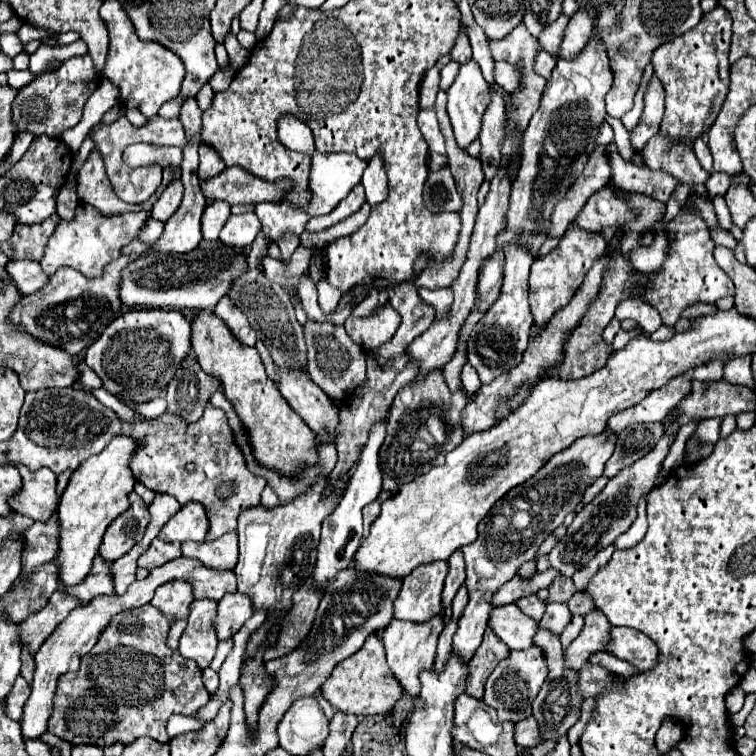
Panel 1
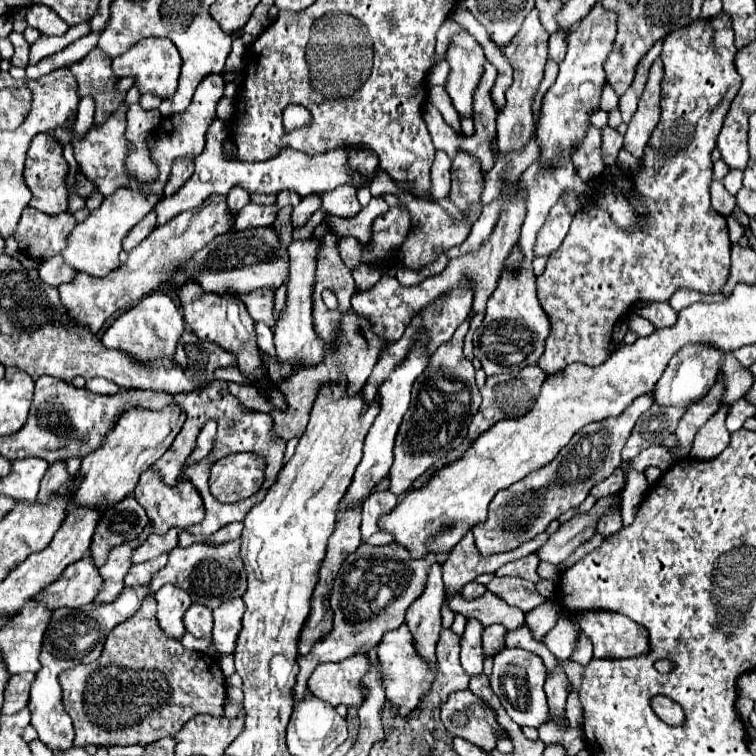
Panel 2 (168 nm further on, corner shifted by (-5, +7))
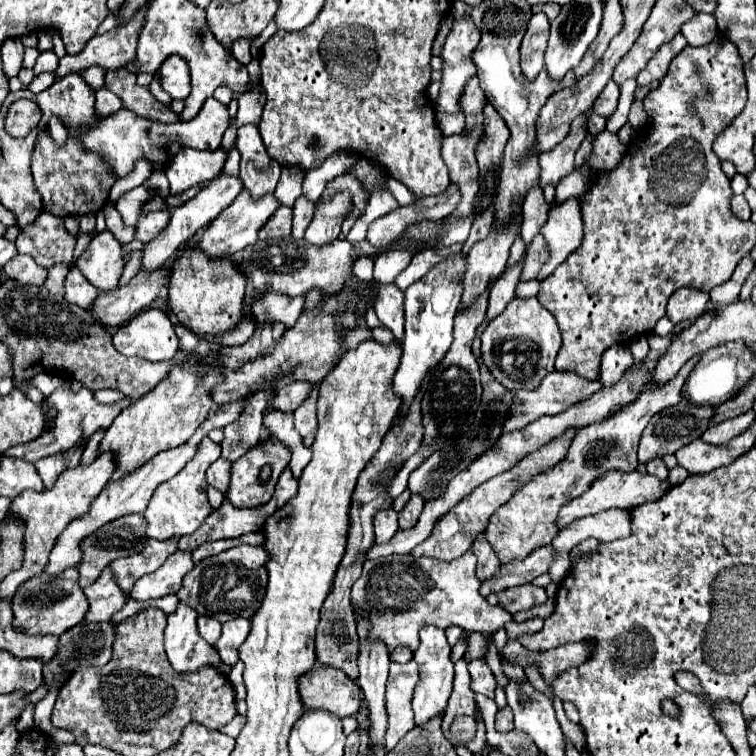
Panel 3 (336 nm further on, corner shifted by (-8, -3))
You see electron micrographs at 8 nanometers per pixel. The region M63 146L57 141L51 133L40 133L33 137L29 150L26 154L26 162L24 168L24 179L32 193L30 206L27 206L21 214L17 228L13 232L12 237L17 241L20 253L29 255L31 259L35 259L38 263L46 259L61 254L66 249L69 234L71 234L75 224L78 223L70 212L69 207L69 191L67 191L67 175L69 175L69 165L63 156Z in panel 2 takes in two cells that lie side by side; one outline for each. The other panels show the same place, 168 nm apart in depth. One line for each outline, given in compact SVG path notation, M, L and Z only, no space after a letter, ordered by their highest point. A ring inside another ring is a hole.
M40 133L33 137L26 154L24 179L32 193L30 207L43 214L57 215L64 213L69 207L69 191L67 191L67 175L69 165L63 156L63 146L51 133Z
M27 206L12 237L17 241L20 253L40 263L66 249L69 234L76 223L73 214L68 211L47 215Z

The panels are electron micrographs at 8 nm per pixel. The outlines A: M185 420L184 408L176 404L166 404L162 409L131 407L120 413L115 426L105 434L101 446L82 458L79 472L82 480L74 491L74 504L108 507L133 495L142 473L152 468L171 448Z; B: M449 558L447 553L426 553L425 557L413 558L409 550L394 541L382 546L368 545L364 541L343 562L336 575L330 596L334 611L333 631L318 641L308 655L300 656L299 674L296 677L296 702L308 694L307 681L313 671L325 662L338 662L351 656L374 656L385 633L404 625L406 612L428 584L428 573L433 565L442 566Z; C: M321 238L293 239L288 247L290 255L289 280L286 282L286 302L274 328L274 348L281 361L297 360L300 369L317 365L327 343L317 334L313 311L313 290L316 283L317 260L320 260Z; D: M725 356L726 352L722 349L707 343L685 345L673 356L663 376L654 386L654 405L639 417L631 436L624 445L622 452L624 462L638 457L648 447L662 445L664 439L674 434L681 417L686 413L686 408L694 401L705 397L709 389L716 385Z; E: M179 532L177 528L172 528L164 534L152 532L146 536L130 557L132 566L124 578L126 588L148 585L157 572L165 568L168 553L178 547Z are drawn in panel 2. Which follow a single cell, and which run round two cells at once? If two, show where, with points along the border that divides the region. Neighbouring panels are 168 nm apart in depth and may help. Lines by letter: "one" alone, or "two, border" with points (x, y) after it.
A: one
B: one
C: one
D: two, border (654, 404), (680, 405), (685, 408)
E: two, border (167, 553), (162, 552), (149, 560), (132, 564)

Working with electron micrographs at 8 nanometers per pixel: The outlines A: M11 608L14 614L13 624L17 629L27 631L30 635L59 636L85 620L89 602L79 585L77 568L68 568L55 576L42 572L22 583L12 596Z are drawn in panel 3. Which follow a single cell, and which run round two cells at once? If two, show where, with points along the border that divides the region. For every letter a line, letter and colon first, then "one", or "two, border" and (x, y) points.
A: one

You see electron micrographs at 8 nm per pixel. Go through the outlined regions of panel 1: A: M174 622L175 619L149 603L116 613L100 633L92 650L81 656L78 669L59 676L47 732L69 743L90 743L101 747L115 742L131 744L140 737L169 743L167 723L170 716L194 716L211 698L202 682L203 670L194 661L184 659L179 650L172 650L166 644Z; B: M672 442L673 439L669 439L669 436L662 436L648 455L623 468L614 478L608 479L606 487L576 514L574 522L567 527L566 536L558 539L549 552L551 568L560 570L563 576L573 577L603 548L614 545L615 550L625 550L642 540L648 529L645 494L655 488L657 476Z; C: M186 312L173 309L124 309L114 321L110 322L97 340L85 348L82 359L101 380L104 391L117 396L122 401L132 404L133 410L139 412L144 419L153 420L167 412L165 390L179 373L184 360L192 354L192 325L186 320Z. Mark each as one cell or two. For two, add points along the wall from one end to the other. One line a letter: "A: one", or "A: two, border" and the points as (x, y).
A: one
B: two, border (645, 495), (637, 502), (635, 519), (613, 544)
C: two, border (163, 394), (161, 393), (144, 403), (132, 404)

